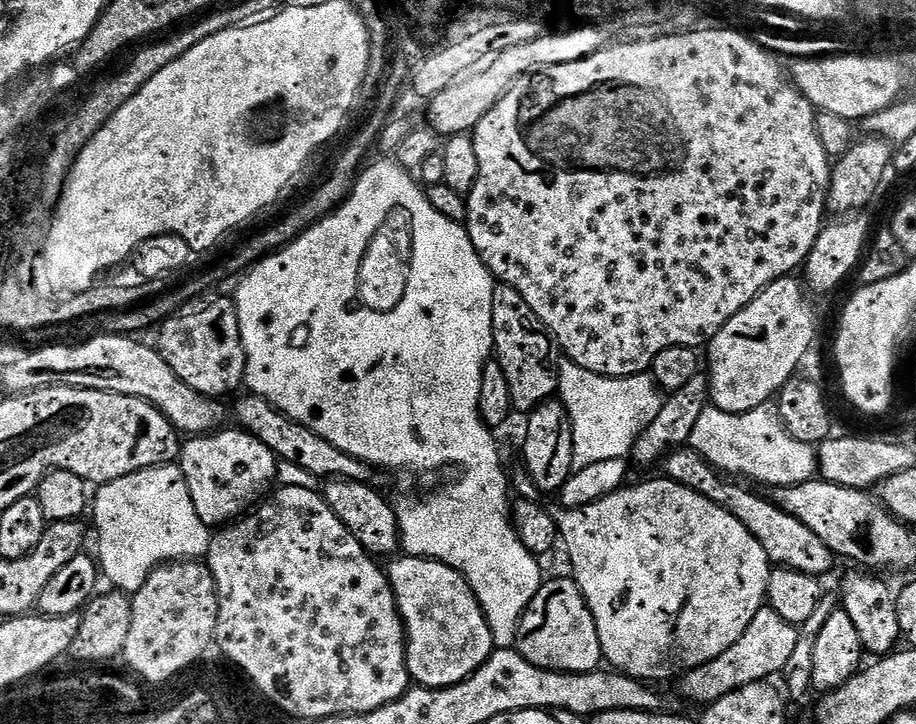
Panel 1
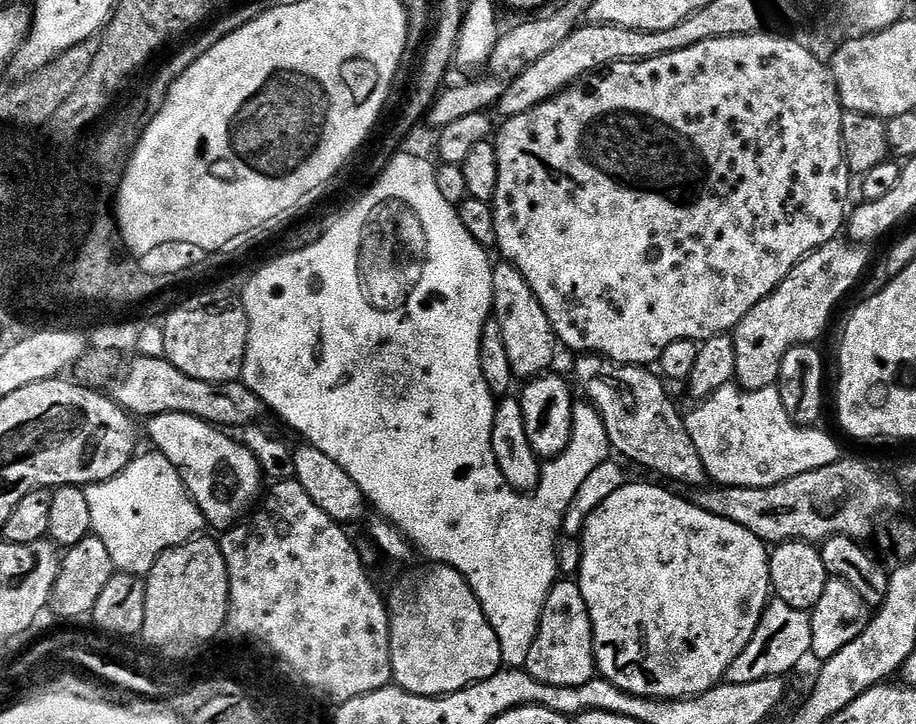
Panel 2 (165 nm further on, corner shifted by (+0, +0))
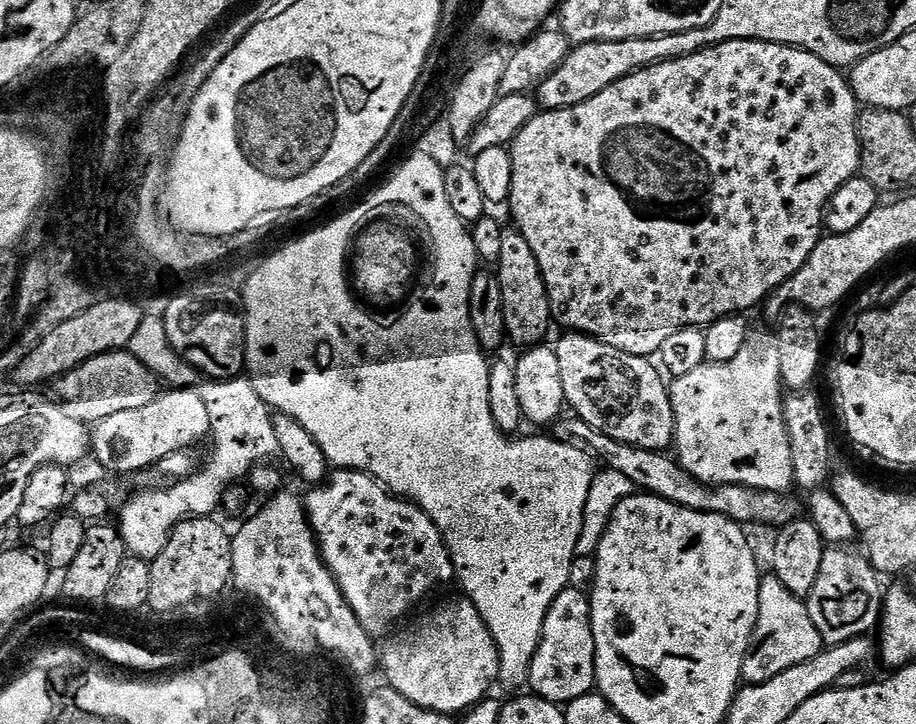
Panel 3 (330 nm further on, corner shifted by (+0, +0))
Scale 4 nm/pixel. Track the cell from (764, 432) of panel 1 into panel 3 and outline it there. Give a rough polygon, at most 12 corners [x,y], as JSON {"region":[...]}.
{"region":[[773,341],[673,379],[678,463],[781,494],[792,442]]}

